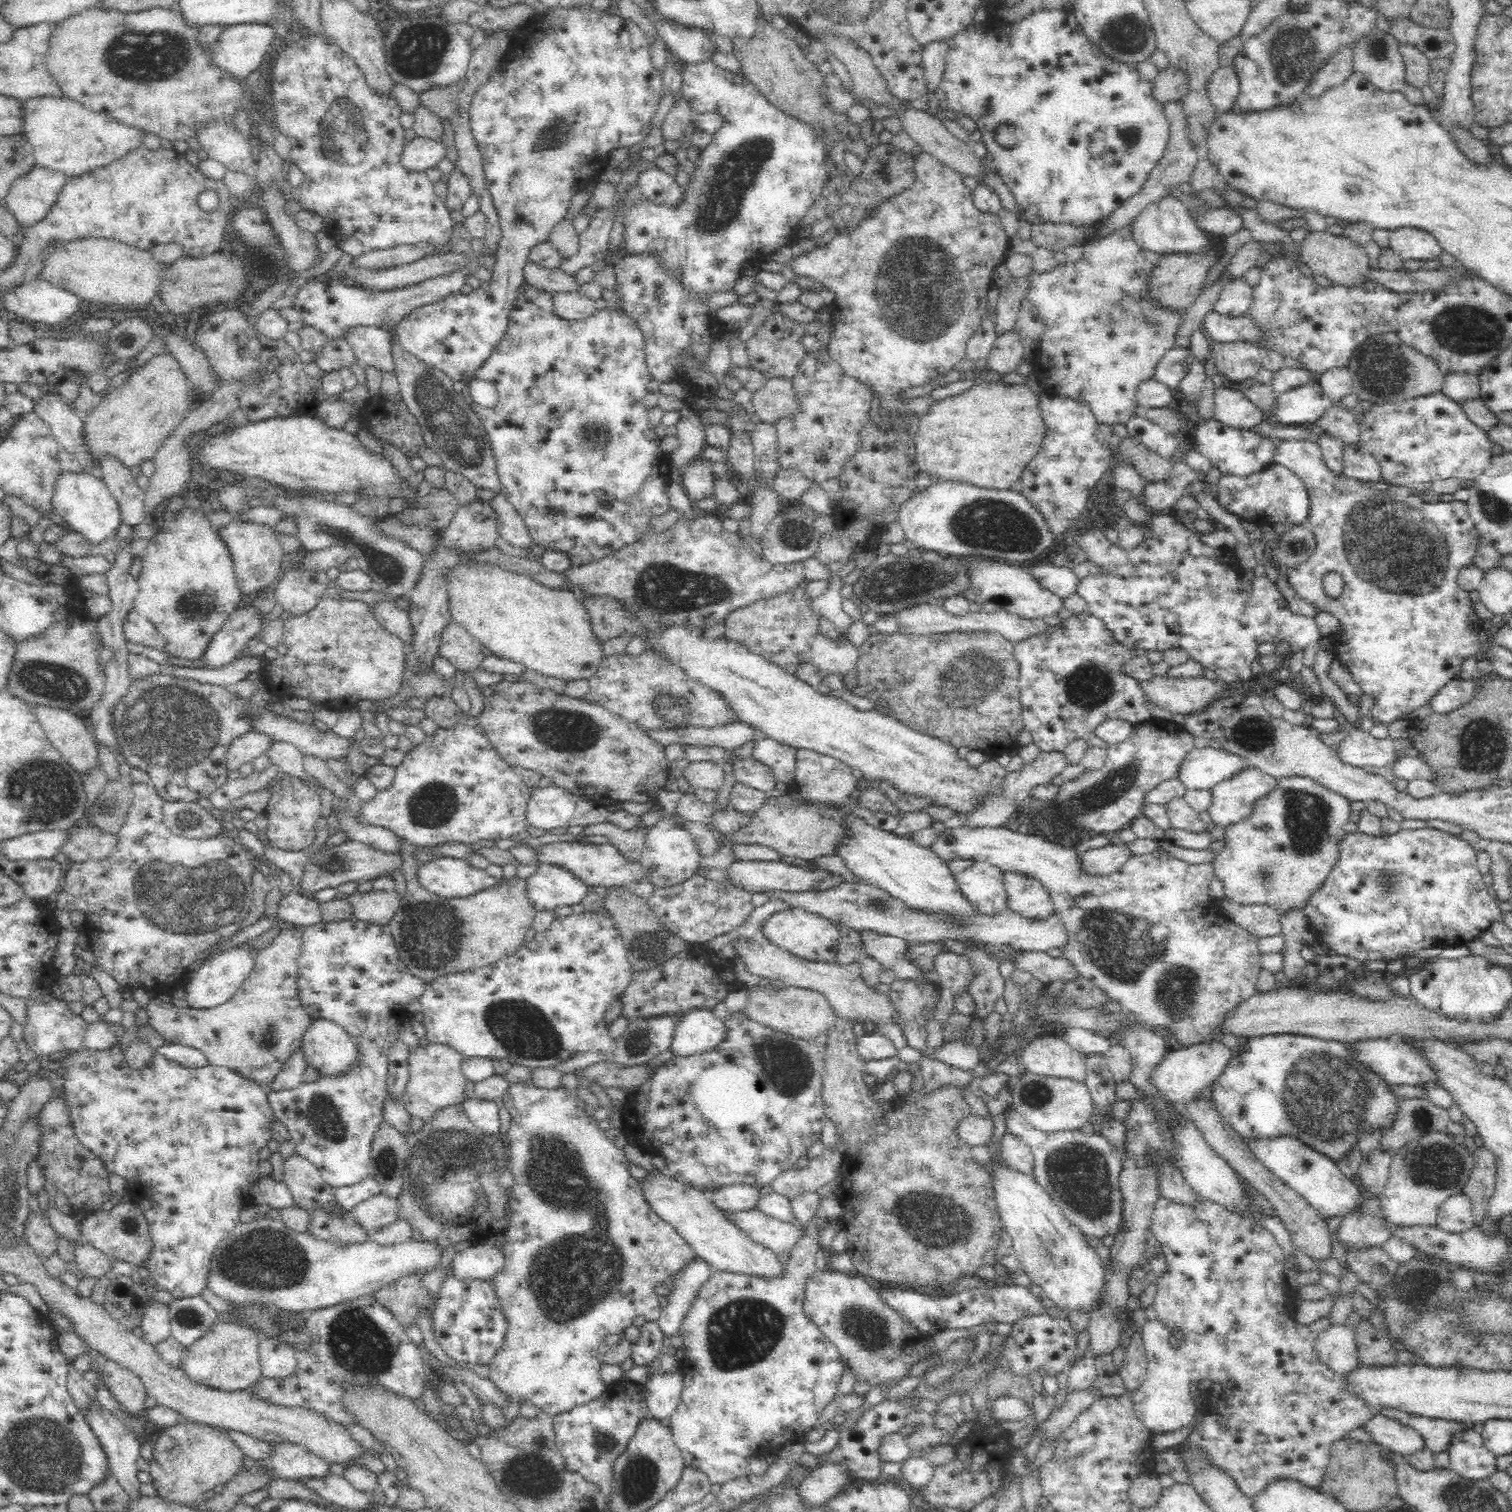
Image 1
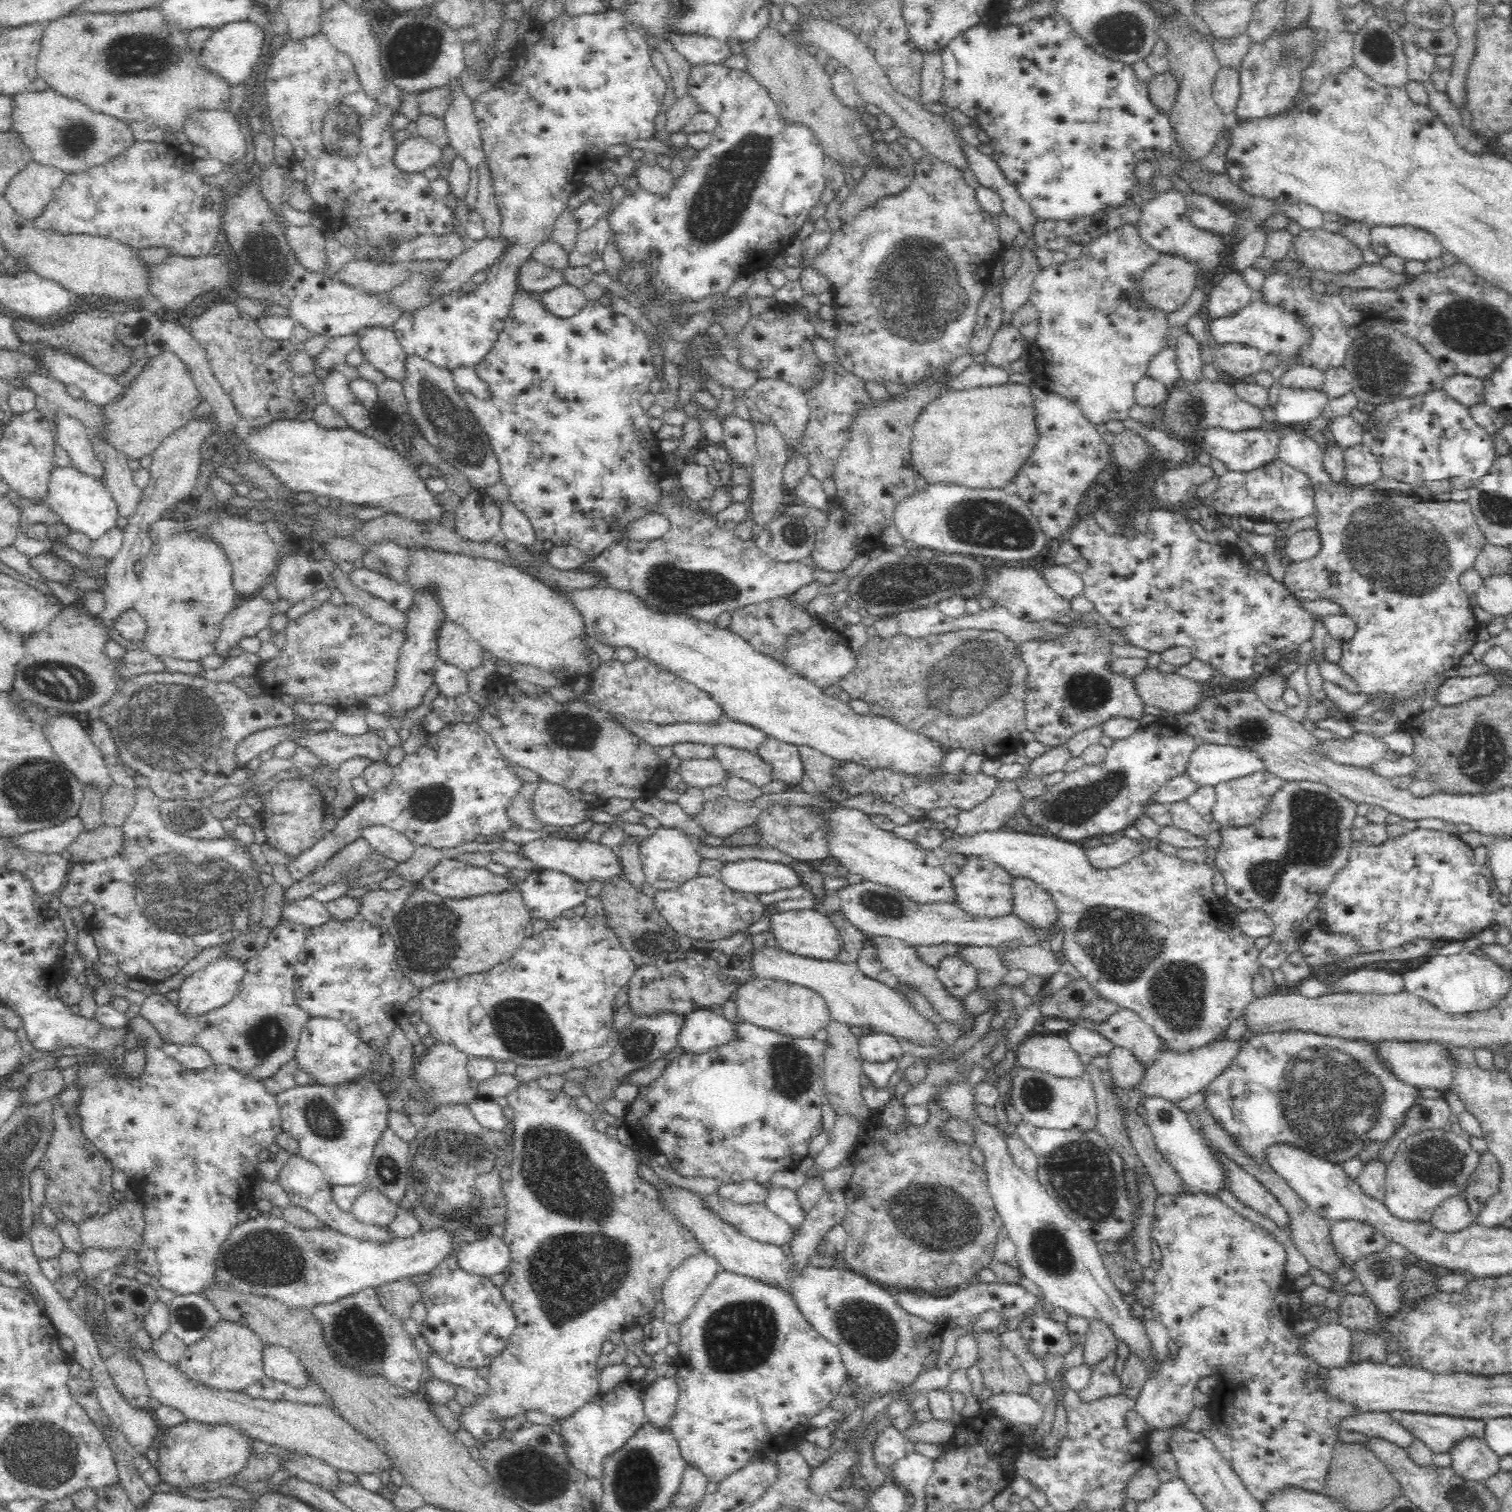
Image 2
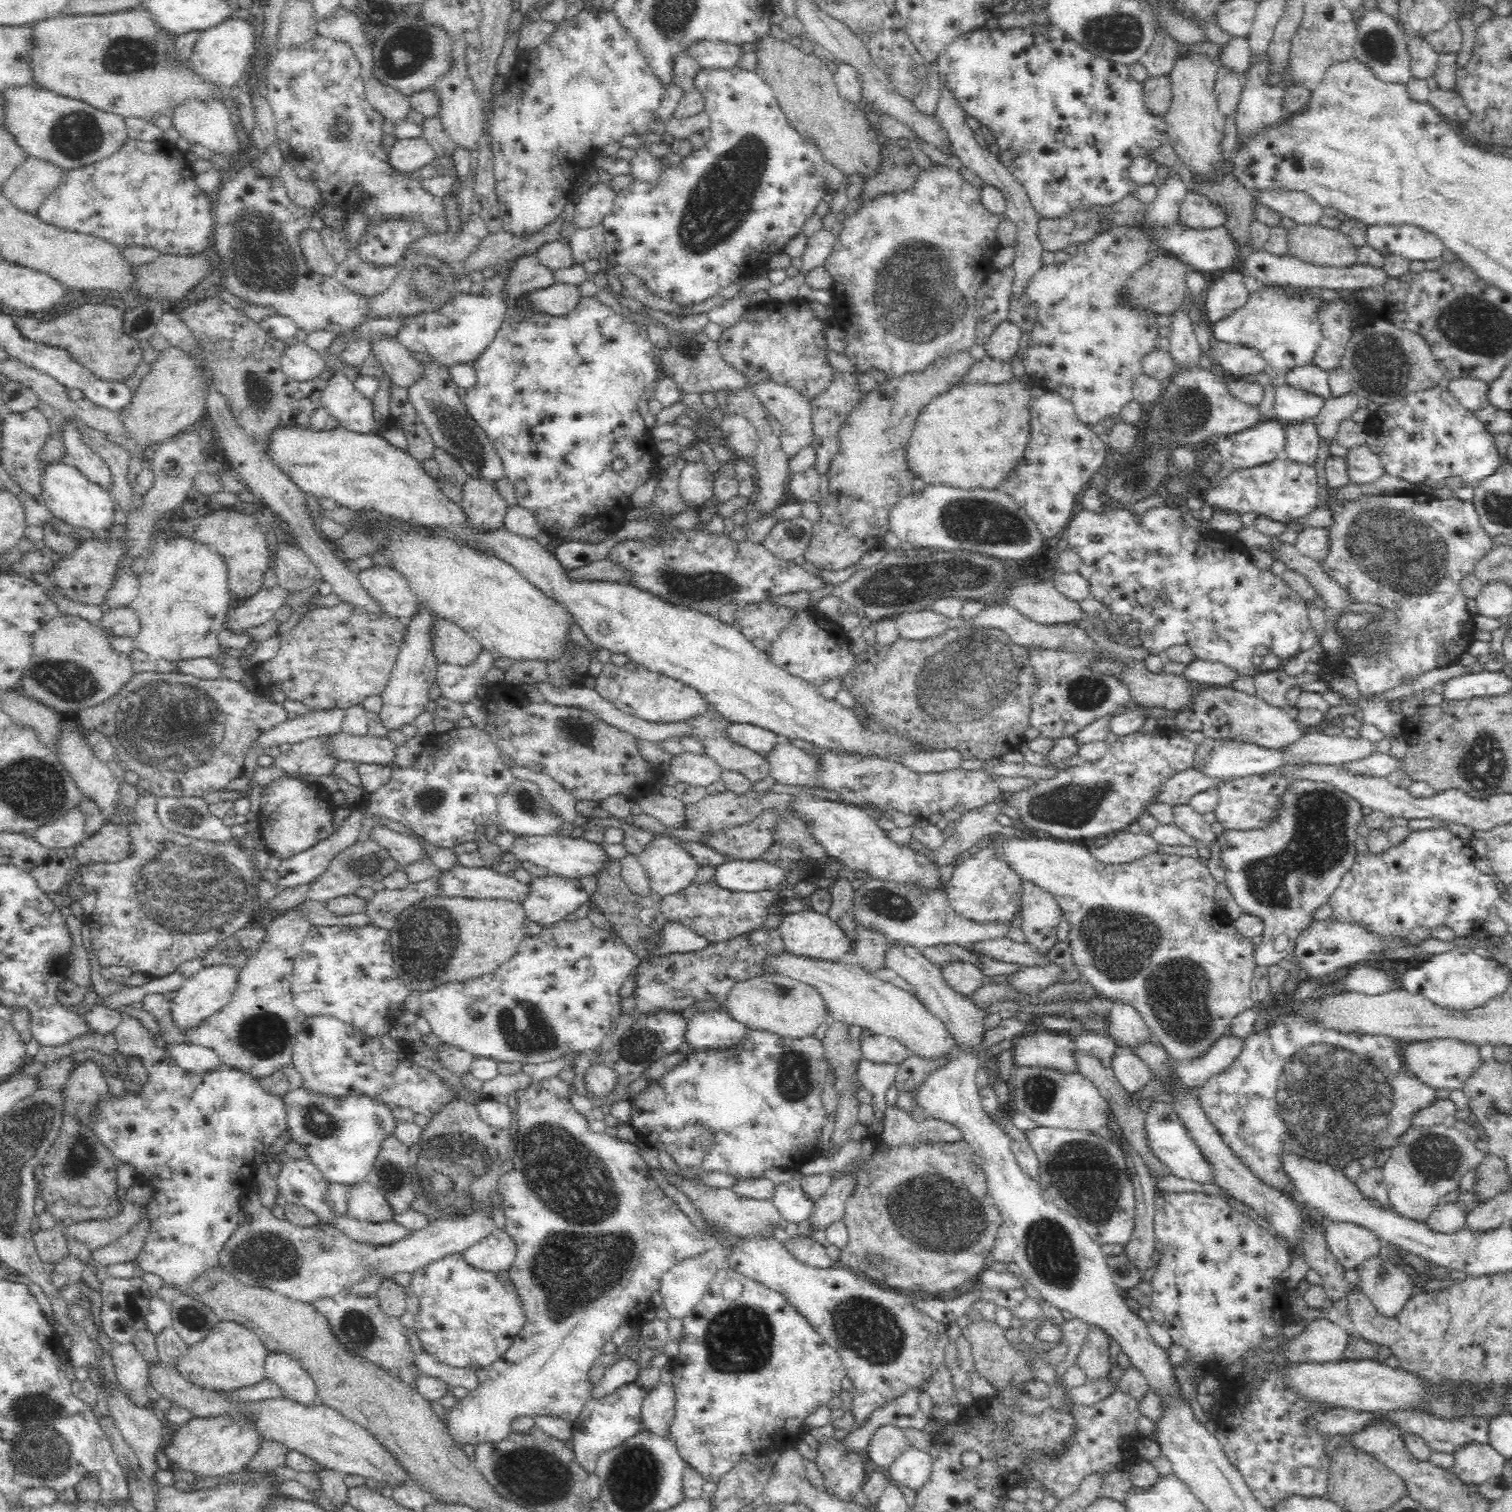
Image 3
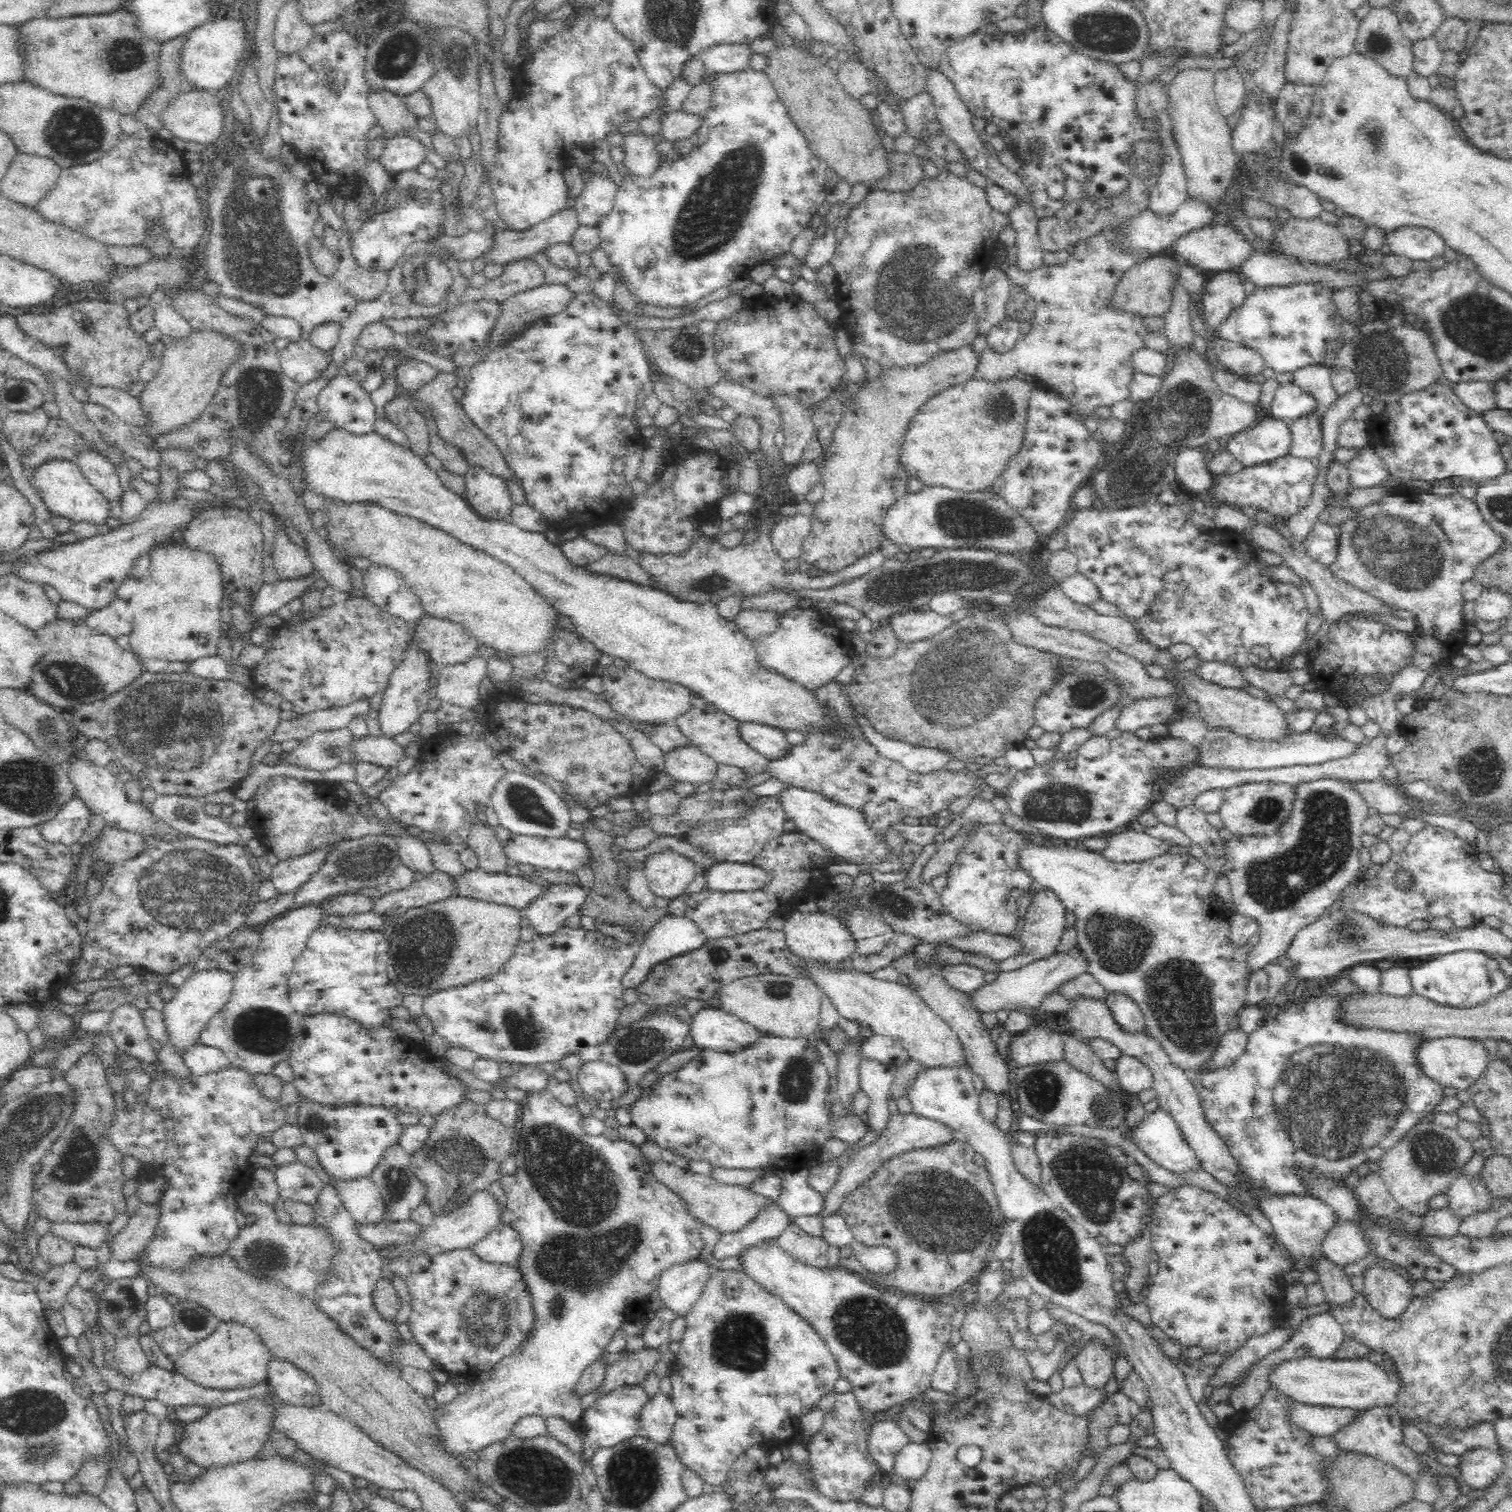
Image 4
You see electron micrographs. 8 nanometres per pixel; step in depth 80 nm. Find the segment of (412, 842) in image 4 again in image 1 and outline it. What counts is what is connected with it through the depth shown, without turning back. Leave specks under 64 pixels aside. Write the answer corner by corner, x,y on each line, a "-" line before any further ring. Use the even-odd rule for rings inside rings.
348,812
340,820
340,826
348,833
350,839
373,846
381,850
384,854
399,854
402,842
405,842
402,837
399,837
390,829
381,826
358,824
353,819
351,812

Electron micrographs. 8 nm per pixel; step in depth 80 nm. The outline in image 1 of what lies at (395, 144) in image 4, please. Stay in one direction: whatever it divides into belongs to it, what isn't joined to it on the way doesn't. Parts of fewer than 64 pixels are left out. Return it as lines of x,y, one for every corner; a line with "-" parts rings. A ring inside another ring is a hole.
421,136
406,141
399,154
400,164
412,172
425,172
427,168
436,167
444,158
446,151
441,141

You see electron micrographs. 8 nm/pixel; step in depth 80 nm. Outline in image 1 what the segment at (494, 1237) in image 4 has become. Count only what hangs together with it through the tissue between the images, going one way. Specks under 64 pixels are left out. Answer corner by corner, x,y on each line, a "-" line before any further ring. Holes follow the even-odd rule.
476,1241
472,1242
472,1246
456,1252
450,1265
459,1277
490,1280
504,1268
504,1264
503,1247

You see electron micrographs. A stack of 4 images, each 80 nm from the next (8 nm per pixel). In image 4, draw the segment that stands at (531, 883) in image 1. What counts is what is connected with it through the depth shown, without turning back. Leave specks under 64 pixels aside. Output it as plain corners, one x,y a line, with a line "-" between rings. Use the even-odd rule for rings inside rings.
550,884
544,896
534,900
522,913
536,935
553,936
564,927
566,918
577,914
586,897
580,885

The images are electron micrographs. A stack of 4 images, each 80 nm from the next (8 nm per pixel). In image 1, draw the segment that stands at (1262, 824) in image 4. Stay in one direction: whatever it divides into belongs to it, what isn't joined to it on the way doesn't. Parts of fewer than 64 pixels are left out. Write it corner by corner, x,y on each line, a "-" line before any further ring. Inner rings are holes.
1258,767
1222,780
1211,788
1212,804
1208,808
1211,820
1229,827
1250,819
1256,803
1268,796
1274,786
1278,786
1278,779

